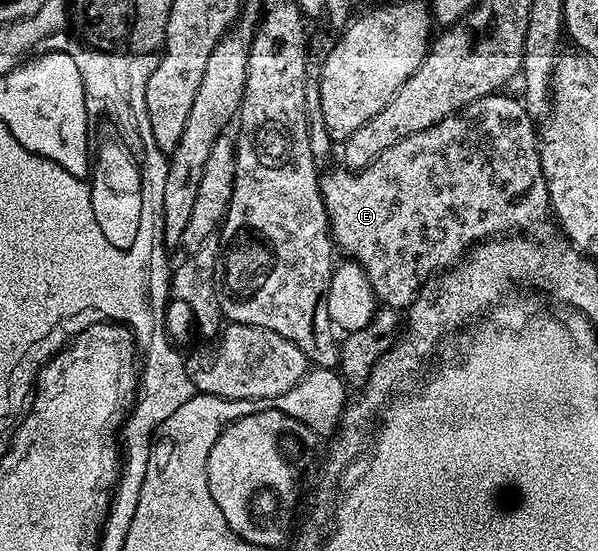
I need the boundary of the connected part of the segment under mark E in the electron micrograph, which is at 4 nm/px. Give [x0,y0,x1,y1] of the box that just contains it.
[319,92,551,311]

